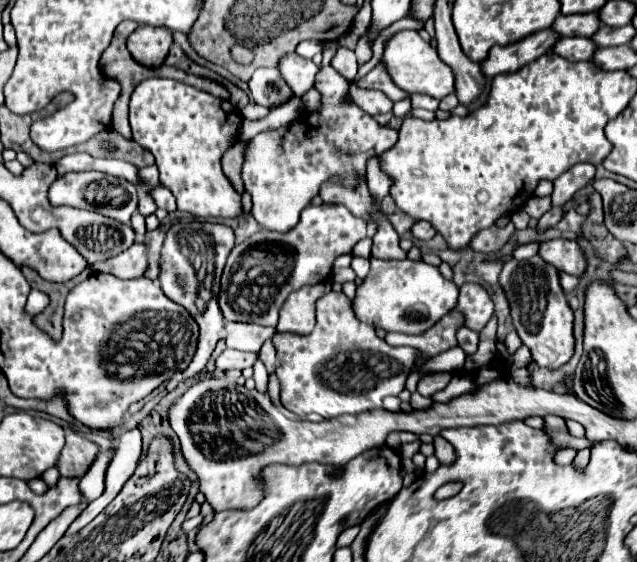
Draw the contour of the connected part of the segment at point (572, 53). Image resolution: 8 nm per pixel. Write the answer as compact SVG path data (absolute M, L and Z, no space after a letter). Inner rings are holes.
M561 38L553 44L551 52L567 58L571 62L591 60L591 56L595 52L595 44L589 38Z

